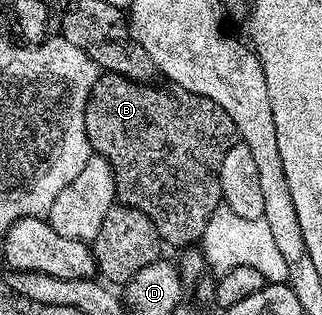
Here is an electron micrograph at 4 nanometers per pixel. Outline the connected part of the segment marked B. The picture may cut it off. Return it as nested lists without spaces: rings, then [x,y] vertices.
[[[110,73],[100,74],[98,81],[95,82],[93,89],[89,93],[87,104],[85,105],[85,133],[89,137],[89,145],[92,152],[96,155],[102,155],[103,160],[111,166],[111,172],[115,174],[116,200],[124,207],[132,207],[141,213],[145,213],[145,217],[149,217],[149,221],[153,221],[160,240],[164,244],[172,243],[173,246],[179,247],[178,249],[187,249],[202,240],[205,233],[205,225],[209,225],[209,217],[213,217],[213,213],[221,205],[223,197],[221,185],[219,184],[221,161],[225,161],[225,153],[229,153],[229,149],[237,142],[237,136],[231,118],[213,101],[209,101],[209,97],[201,97],[197,93],[189,93],[185,89],[174,85],[163,86],[167,87],[150,87],[147,81],[126,79],[120,75]]]

